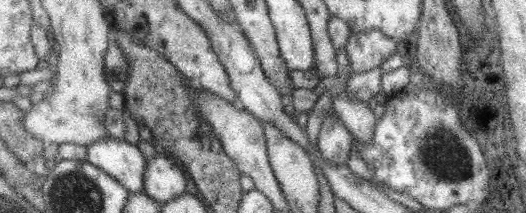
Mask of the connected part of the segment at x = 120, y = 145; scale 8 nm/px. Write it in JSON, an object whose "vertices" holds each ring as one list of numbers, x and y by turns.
{"vertices":[[110,135,87,146,88,162,100,166,120,180,130,192,144,190,148,161,146,155,125,139]]}

